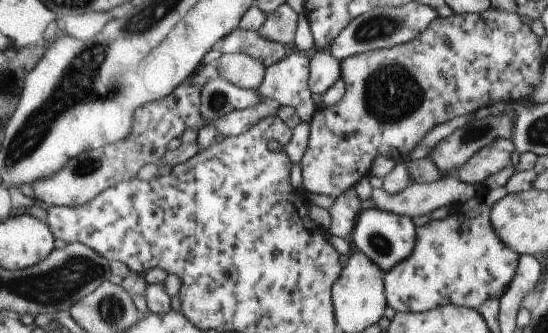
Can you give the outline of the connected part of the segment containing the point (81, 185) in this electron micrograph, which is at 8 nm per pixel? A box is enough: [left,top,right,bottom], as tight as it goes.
[33,62,280,207]

